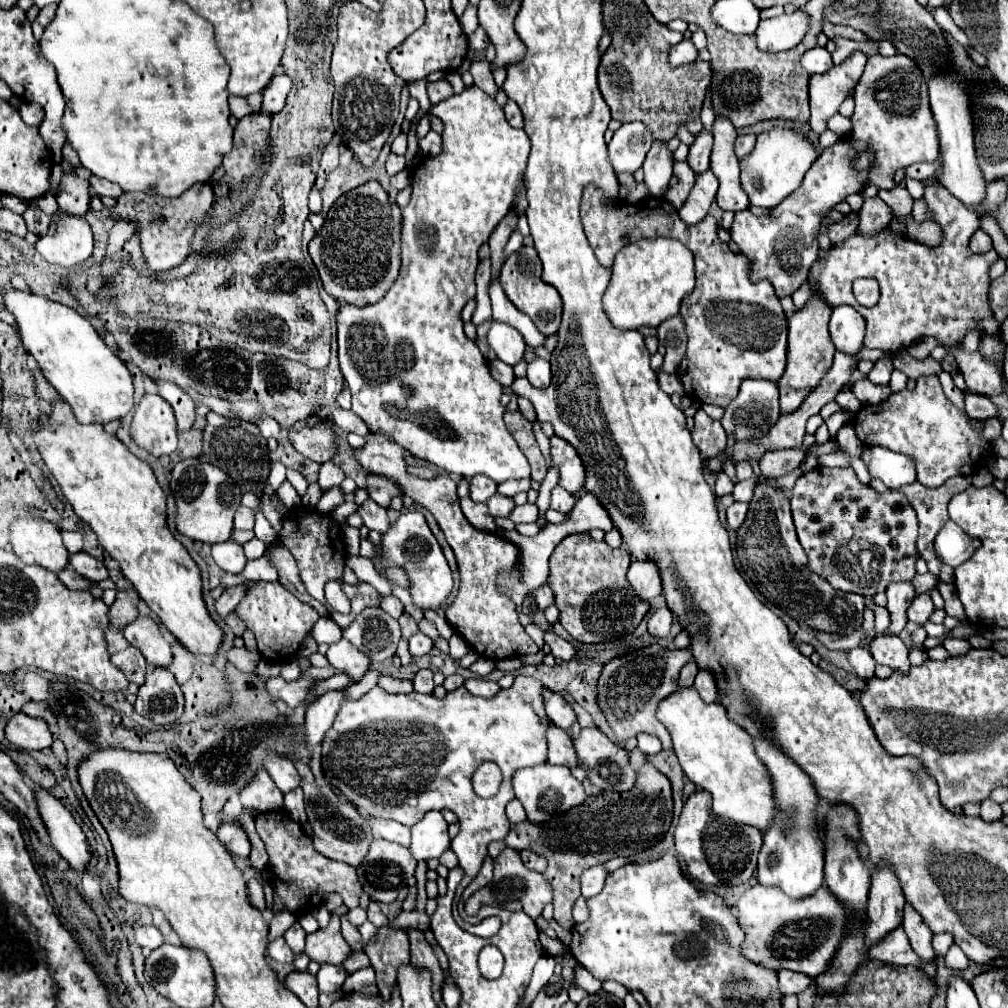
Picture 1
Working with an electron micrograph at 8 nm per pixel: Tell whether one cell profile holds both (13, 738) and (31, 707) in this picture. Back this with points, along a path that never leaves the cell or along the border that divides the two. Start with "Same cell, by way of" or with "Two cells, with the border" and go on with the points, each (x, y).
Two cells, with the border (21, 711), (28, 716), (45, 720), (51, 729), (51, 733), (55, 735)

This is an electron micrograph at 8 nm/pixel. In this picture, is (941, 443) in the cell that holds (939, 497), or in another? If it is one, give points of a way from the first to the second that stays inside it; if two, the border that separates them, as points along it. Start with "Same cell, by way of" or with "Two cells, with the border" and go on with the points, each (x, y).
Two cells, with the border (917, 481), (919, 483), (924, 484), (924, 486), (930, 488), (937, 488), (938, 486), (945, 484), (950, 478), (953, 478), (954, 476), (971, 475)

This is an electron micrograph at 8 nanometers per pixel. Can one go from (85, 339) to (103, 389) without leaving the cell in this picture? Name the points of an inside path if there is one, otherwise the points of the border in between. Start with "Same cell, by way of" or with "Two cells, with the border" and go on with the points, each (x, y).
Same cell, by way of (85, 364)

